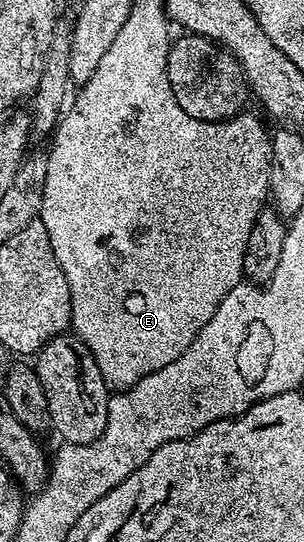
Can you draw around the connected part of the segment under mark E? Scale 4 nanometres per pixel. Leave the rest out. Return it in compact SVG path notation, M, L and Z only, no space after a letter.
M115 34L115 39L111 41L107 54L103 54L103 58L99 58L99 70L95 70L95 74L91 74L91 78L86 84L80 85L78 92L81 93L77 97L74 95L71 103L64 109L56 128L51 133L53 145L47 149L49 158L47 162L47 182L43 182L43 206L41 207L39 219L43 226L47 226L47 234L51 238L51 250L55 254L55 258L67 278L67 286L71 290L72 331L91 350L91 354L95 358L106 384L117 390L132 388L147 374L175 362L175 358L179 358L179 354L183 354L187 350L187 346L191 346L191 342L197 337L199 330L203 330L203 326L207 326L207 322L211 322L211 314L215 314L215 310L219 310L219 302L223 302L223 298L227 298L227 294L231 294L231 290L235 285L242 283L243 254L247 250L247 238L251 234L251 226L255 226L255 218L260 214L262 208L266 207L269 200L269 175L271 174L271 150L273 149L270 133L268 131L265 133L264 126L255 117L245 116L246 114L235 115L229 120L191 118L191 114L187 114L187 110L183 110L183 106L179 106L179 102L175 102L171 82L167 82L165 67L167 66L170 43L171 36L118 36Z

